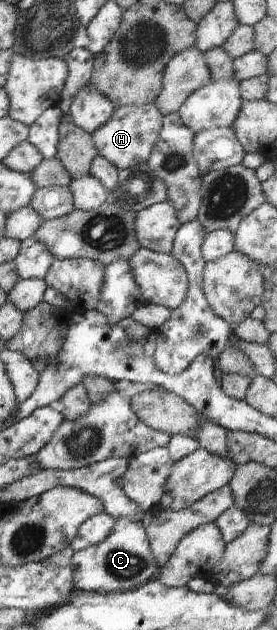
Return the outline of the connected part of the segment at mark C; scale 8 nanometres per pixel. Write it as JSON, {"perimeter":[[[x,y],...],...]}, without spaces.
{"perimeter":[[[131,518],[116,519],[112,532],[99,544],[77,550],[70,561],[74,587],[78,590],[98,592],[121,592],[137,589],[155,579],[159,571],[153,557],[147,532],[141,522]]]}

